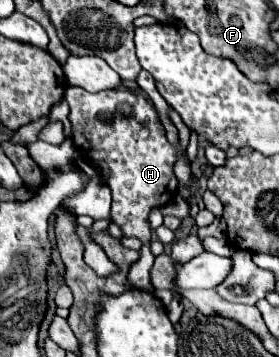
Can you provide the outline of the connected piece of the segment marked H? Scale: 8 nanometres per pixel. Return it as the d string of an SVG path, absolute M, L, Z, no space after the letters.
M67 88L65 100L71 106L69 118L73 124L73 144L77 152L101 168L99 176L109 184L113 192L113 222L121 226L125 236L143 240L143 248L139 250L141 260L129 270L129 282L135 288L153 294L155 288L151 286L149 270L155 258L149 252L149 212L153 208L165 206L177 194L179 182L173 174L173 164L187 150L191 132L185 128L185 124L181 124L177 112L170 110L170 120L179 132L179 144L169 144L157 108L145 96L133 94L129 90L103 90L91 94L83 88Z

